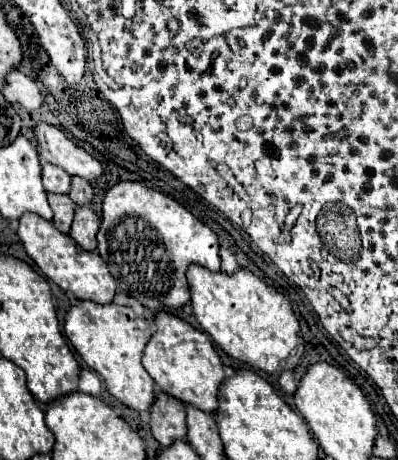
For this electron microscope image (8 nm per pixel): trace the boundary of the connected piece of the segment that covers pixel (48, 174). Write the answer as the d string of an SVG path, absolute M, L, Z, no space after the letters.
M43 164L43 186L47 192L67 194L71 186L71 176L55 164Z

